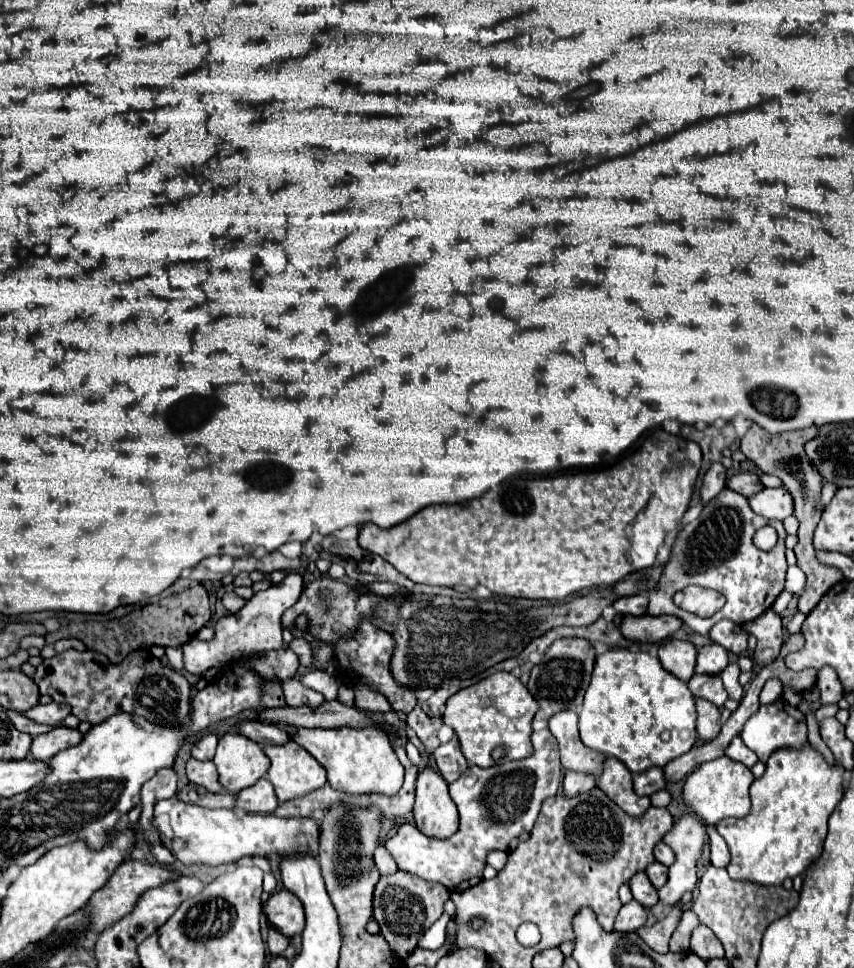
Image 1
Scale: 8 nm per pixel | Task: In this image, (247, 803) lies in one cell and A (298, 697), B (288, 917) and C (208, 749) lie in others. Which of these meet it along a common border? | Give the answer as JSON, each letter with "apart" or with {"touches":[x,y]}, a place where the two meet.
{"A":"apart","B":"apart","C":"apart"}

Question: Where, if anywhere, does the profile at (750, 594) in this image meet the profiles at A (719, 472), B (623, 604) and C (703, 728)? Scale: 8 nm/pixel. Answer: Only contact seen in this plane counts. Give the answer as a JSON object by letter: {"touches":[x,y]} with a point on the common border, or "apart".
{"A":{"touches":[716,496]},"B":{"touches":[647,603]},"C":"apart"}

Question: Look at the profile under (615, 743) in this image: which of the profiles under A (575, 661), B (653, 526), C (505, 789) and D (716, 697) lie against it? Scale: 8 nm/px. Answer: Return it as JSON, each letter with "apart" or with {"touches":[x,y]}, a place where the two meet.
{"A":{"touches":[589,683]},"B":"apart","C":"apart","D":{"touches":[691,691]}}

